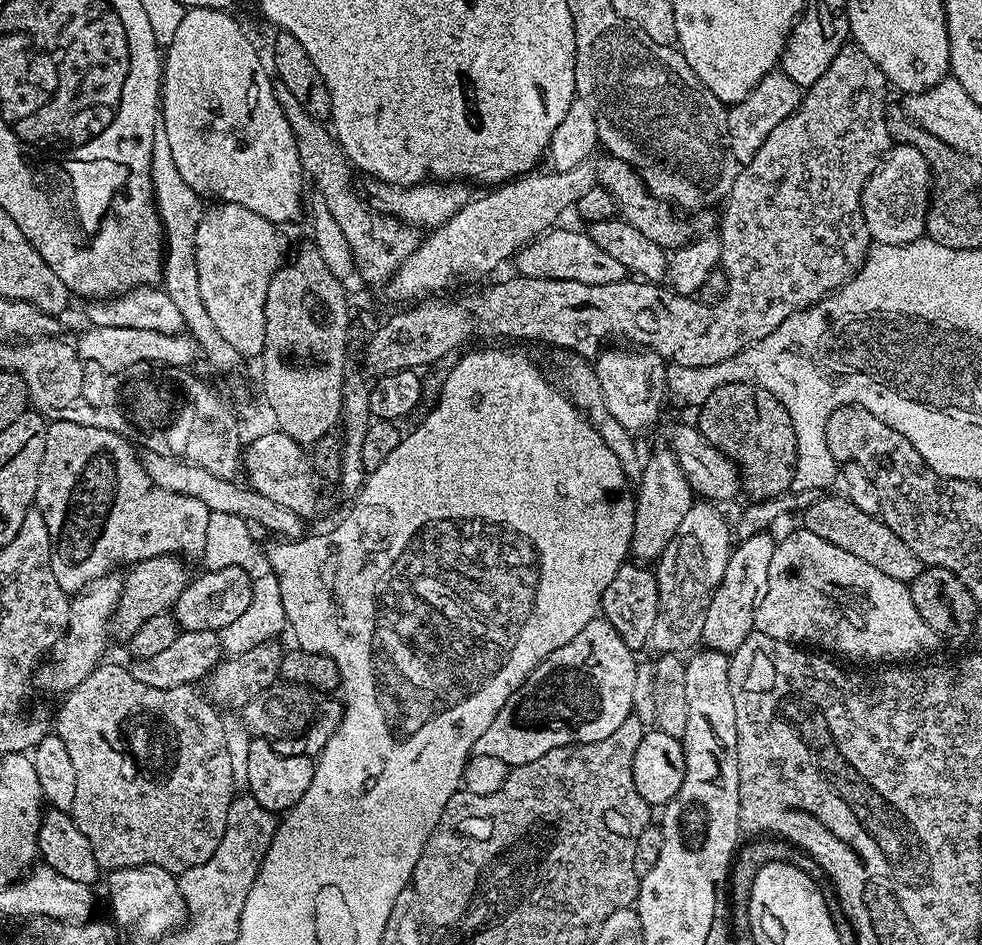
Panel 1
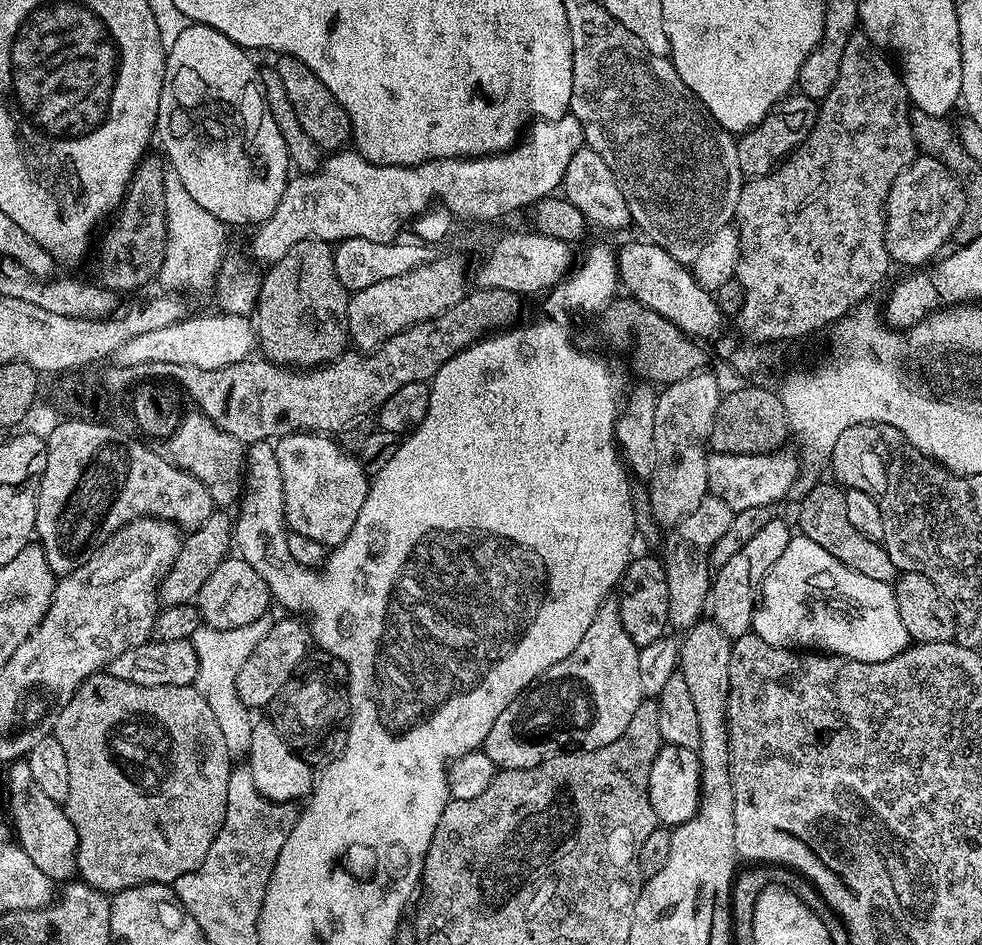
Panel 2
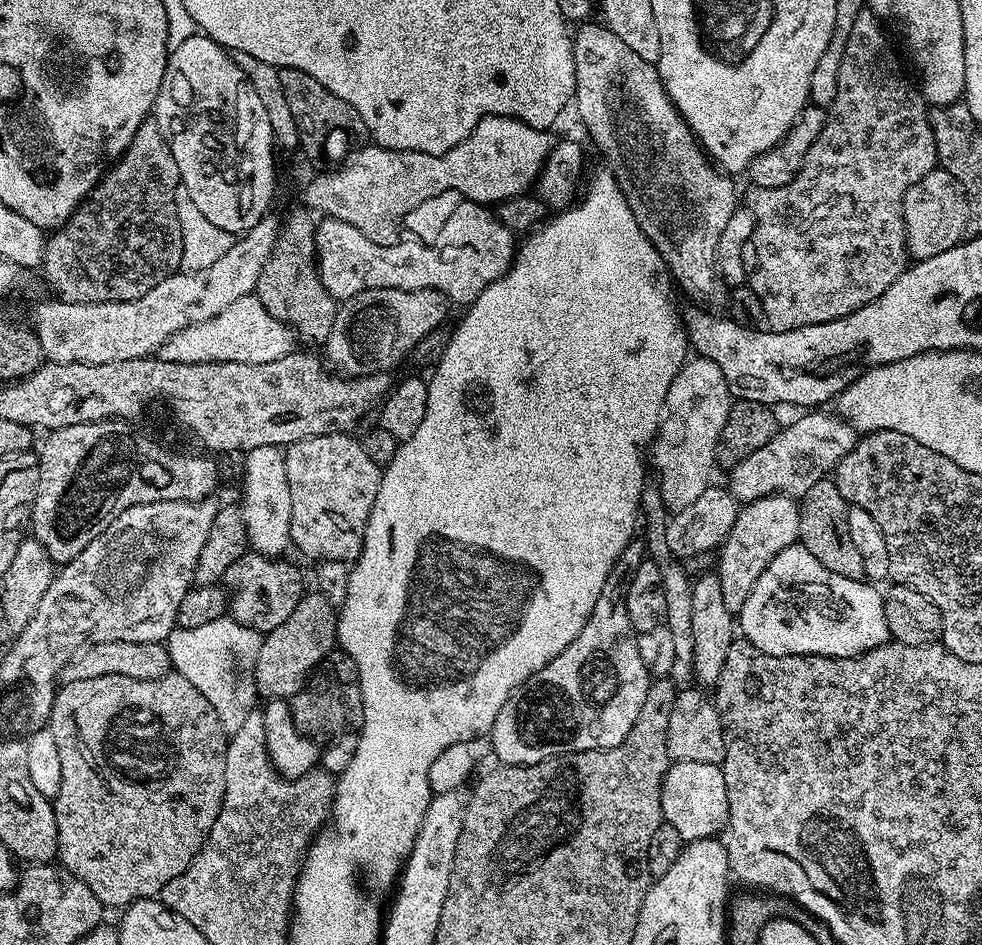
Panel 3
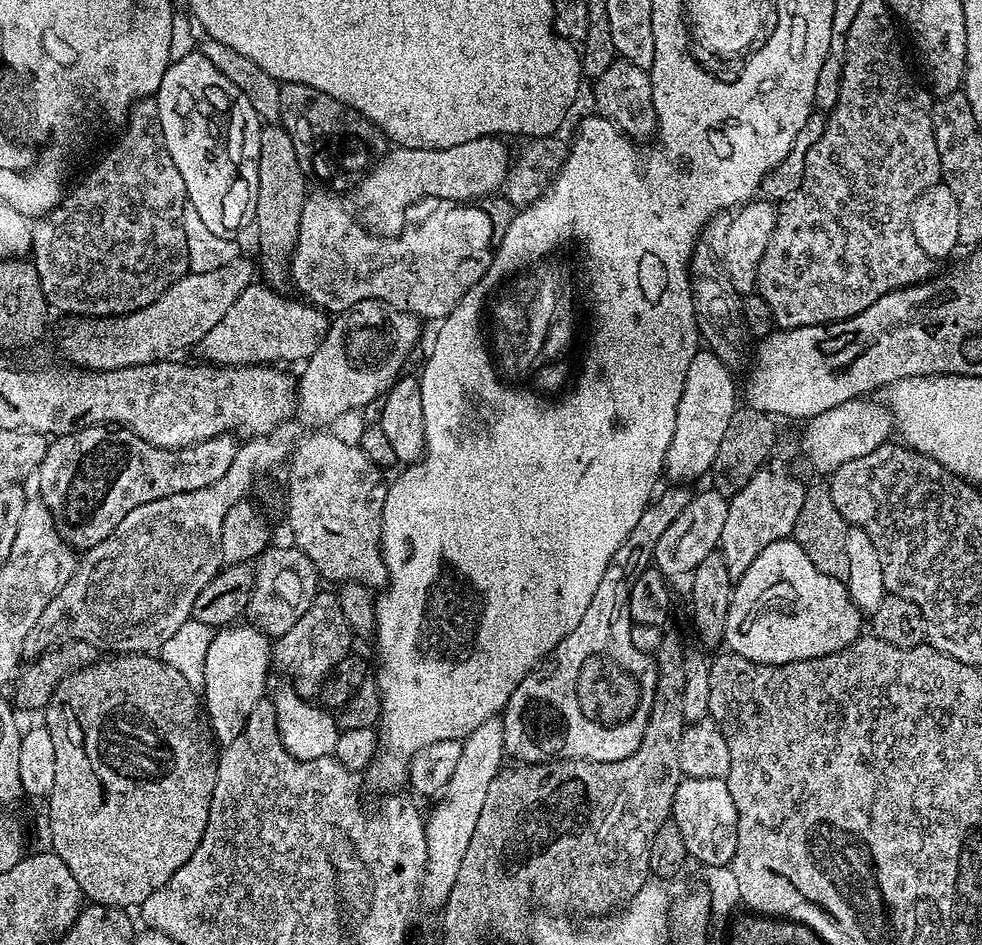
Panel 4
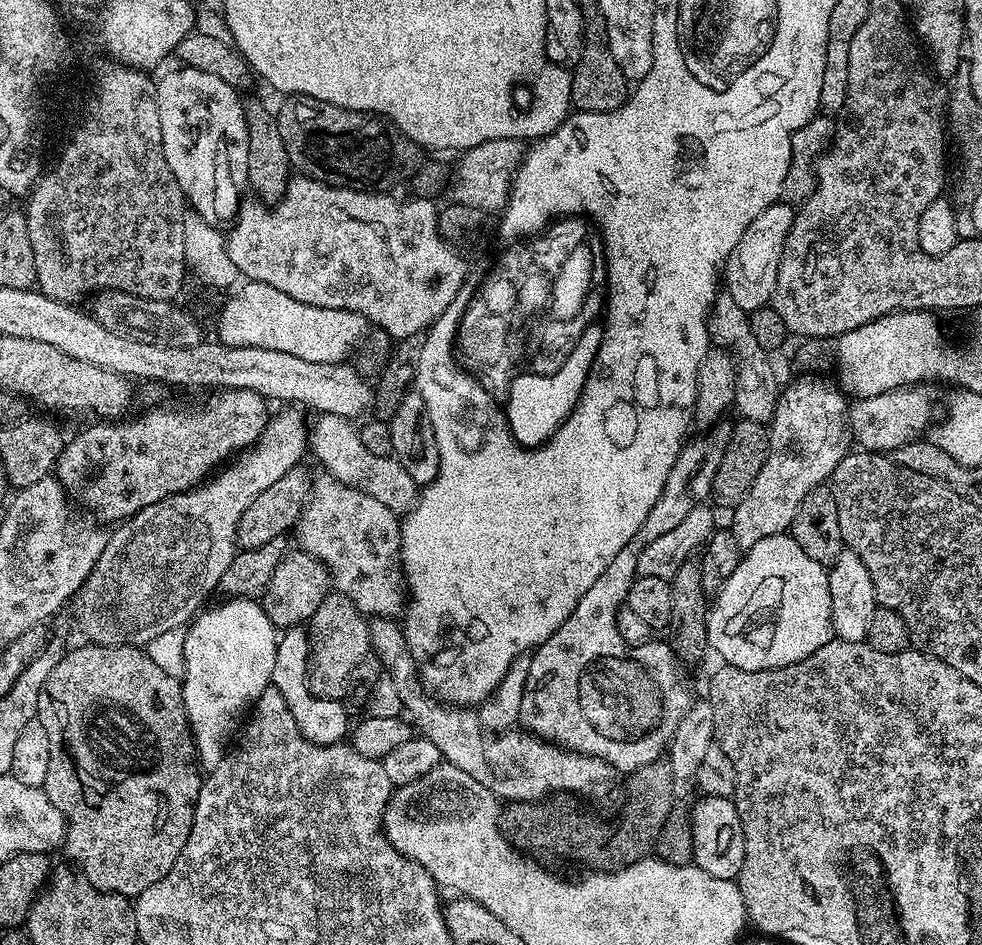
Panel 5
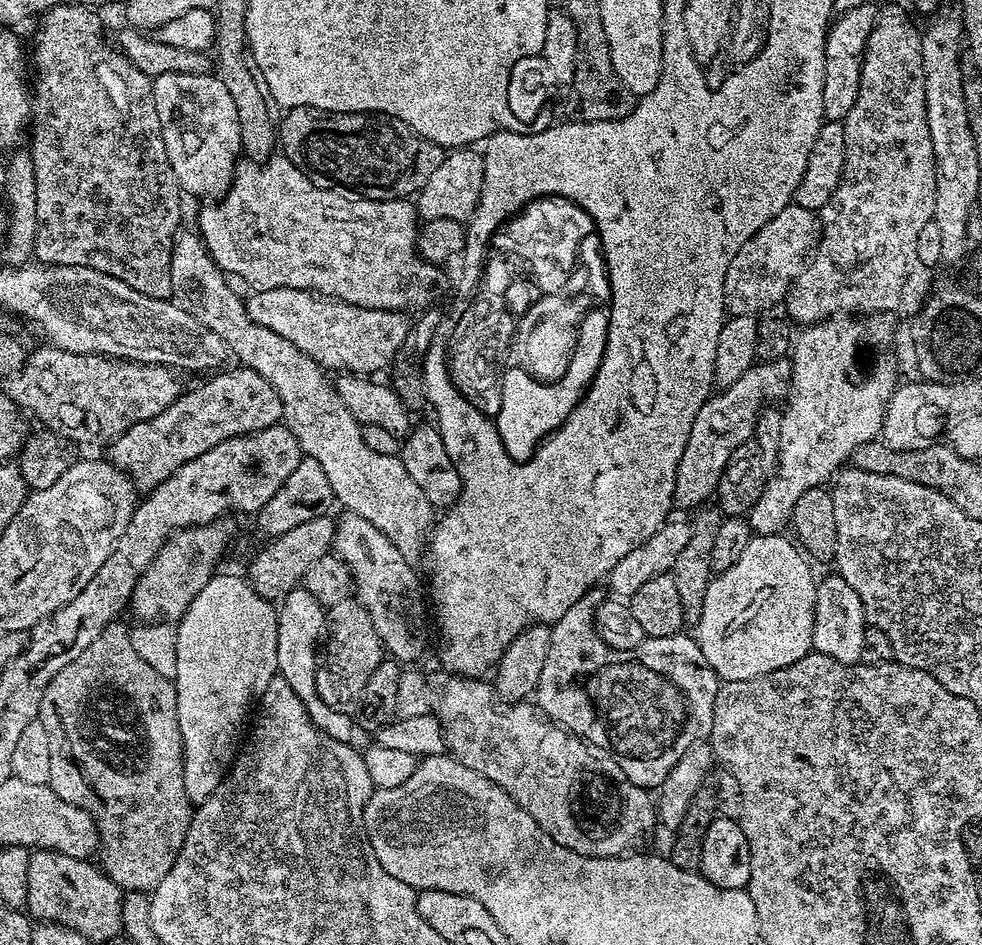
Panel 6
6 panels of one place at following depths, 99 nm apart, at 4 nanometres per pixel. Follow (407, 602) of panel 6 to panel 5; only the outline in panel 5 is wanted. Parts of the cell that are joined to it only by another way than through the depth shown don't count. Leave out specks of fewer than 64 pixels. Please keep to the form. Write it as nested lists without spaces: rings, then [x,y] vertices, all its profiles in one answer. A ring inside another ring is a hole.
[[[327,474],[315,481],[308,507],[302,510],[300,520],[294,529],[294,536],[300,539],[299,547],[318,558],[328,567],[335,591],[346,594],[358,610],[372,618],[400,618],[406,611],[406,581],[404,565],[400,562],[400,526],[397,513],[390,511],[378,498],[359,492],[348,484]]]

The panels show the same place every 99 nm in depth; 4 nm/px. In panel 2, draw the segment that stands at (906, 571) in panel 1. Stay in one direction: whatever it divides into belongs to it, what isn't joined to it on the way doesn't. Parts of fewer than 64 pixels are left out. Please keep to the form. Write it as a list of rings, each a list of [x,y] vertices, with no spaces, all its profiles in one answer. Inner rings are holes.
[[[817,482],[809,492],[803,493],[799,531],[811,541],[818,542],[827,553],[838,558],[838,561],[844,563],[850,570],[891,585],[897,579],[898,570],[894,562],[890,562],[890,554],[883,543],[868,540],[861,532],[854,530],[854,525],[850,523],[850,518],[846,514],[845,489],[835,483],[832,484]]]

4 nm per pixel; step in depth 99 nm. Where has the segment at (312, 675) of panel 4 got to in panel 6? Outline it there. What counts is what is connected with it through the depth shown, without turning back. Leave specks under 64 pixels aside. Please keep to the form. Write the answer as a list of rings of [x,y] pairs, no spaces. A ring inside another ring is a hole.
[[[349,598],[338,602],[326,612],[326,644],[328,653],[323,653],[322,666],[316,669],[316,685],[318,694],[330,710],[359,713],[360,695],[366,687],[366,678],[374,674],[374,666],[385,659],[384,645],[378,638],[378,630],[374,630],[374,622],[370,622],[370,614],[360,605],[360,601]]]

